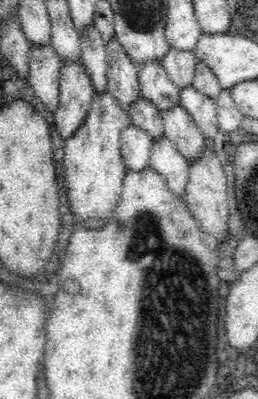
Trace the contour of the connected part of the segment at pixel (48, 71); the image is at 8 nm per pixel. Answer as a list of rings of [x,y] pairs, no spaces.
[[[50,42],[46,46],[31,46],[28,83],[53,115],[60,96],[60,66],[60,57]]]

